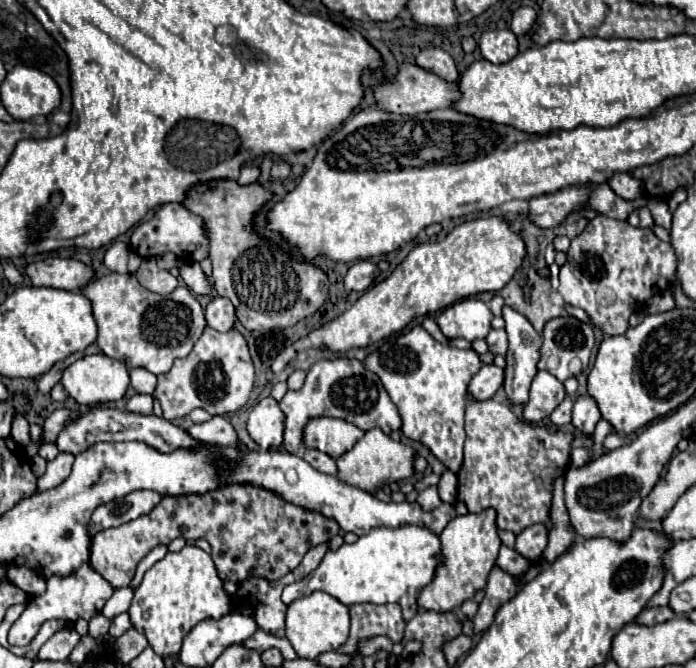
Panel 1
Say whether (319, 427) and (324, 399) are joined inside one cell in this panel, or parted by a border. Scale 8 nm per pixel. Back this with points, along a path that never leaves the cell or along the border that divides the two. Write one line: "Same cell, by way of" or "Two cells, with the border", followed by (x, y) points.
Two cells, with the border (303, 448), (304, 428), (314, 418), (341, 418), (342, 420), (352, 422), (352, 424), (365, 431)

